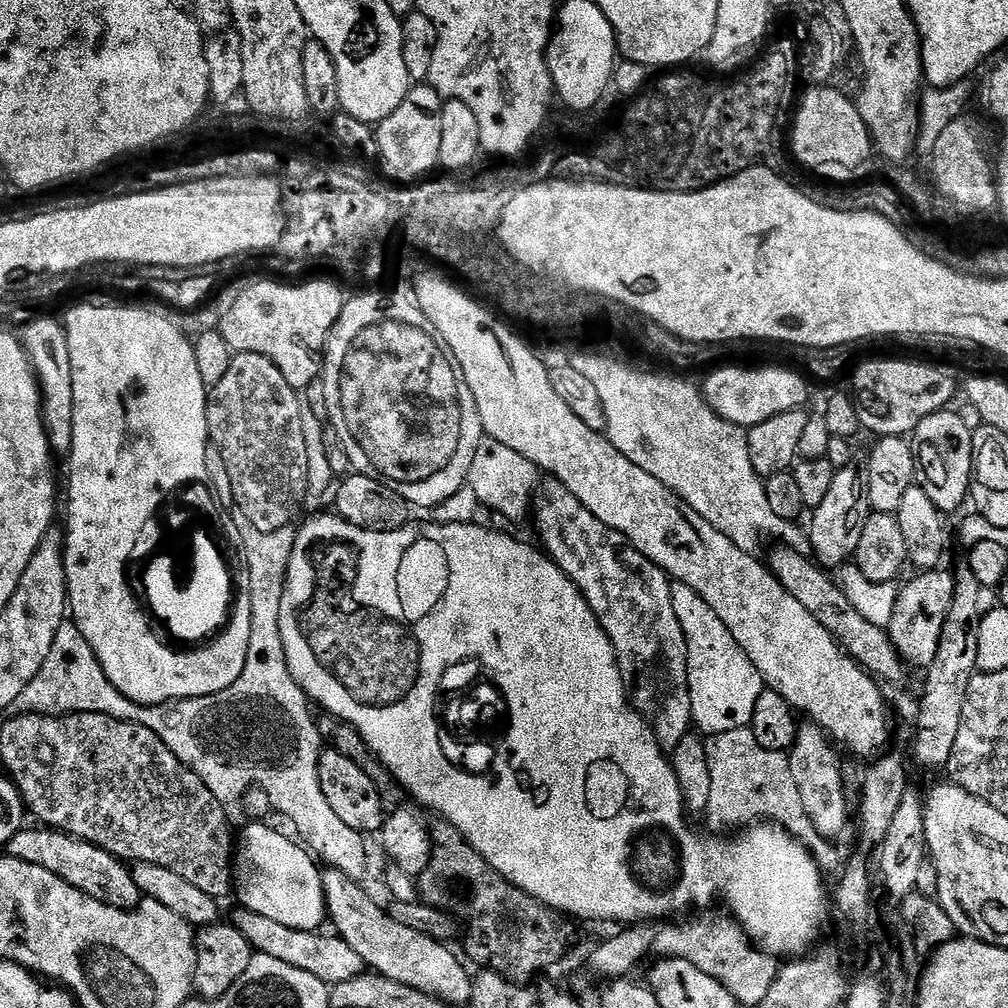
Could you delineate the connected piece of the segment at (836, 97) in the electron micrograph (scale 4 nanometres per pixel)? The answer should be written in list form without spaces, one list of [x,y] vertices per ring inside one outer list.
[[[812,86],[805,94],[800,109],[796,112],[796,125],[792,128],[792,152],[808,168],[821,168],[824,172],[841,172],[848,176],[856,172],[871,156],[874,156],[872,136],[868,133],[866,122],[862,122],[862,114],[857,101],[852,100],[844,92],[833,86]]]

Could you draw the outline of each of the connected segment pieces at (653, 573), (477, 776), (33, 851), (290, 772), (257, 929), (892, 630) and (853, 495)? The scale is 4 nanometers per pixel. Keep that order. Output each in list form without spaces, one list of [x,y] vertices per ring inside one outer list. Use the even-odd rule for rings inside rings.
[[[551,478],[539,481],[534,493],[534,516],[535,512],[536,528],[540,531],[539,543],[543,551],[568,575],[574,586],[578,586],[614,646],[616,665],[622,674],[624,691],[632,707],[647,720],[648,727],[655,734],[661,748],[676,748],[678,742],[682,742],[682,738],[689,735],[693,722],[686,638],[674,614],[670,577],[655,566],[644,566],[641,572],[635,572],[616,549],[622,544],[621,537],[602,522],[598,522],[598,518],[594,518],[594,514],[590,514],[590,510],[586,510],[586,506],[582,506],[582,502],[578,502],[578,498],[574,498],[574,494],[570,494],[570,490],[562,486],[562,482]]]
[[[488,668],[488,670],[490,670],[490,676],[486,676],[480,682],[468,682],[456,690],[444,690],[442,684],[436,684],[436,692],[432,692],[432,724],[436,724],[436,748],[440,748],[440,756],[444,756],[444,760],[448,763],[448,768],[452,768],[452,772],[460,772],[460,776],[469,776],[471,780],[488,780],[488,776],[492,776],[497,762],[502,762],[506,758],[512,736],[512,704],[508,704],[508,692],[504,692],[500,680],[496,680],[496,672],[492,672],[492,668]]]
[[[25,826],[21,832],[10,838],[7,855],[30,862],[34,866],[42,866],[42,870],[50,870],[50,874],[58,874],[62,882],[70,882],[78,890],[90,894],[98,902],[115,908],[137,908],[142,893],[132,877],[132,868],[117,856],[112,856],[96,844],[88,844],[77,840],[66,832],[53,830],[47,826]]]
[[[239,514],[234,515],[234,526],[238,526],[238,534],[242,534],[244,557],[248,563],[248,573],[250,574],[250,646],[246,654],[246,666],[242,670],[238,682],[226,686],[226,690],[222,690],[218,694],[210,694],[202,698],[171,700],[165,704],[135,704],[134,701],[130,698],[126,698],[116,689],[114,682],[110,682],[110,678],[106,678],[106,670],[102,670],[102,666],[98,662],[94,650],[90,650],[90,642],[86,642],[86,638],[82,638],[82,630],[78,630],[78,626],[74,622],[66,622],[58,630],[58,638],[54,638],[54,646],[50,650],[48,657],[46,657],[46,662],[42,662],[42,670],[38,670],[34,682],[30,682],[30,686],[26,686],[26,690],[22,690],[22,694],[18,694],[14,705],[15,711],[20,714],[35,714],[37,716],[67,716],[70,712],[89,712],[90,714],[106,714],[110,718],[118,718],[128,724],[141,724],[142,726],[146,726],[146,730],[154,730],[154,734],[157,734],[158,738],[161,738],[162,742],[165,742],[166,746],[169,746],[171,752],[183,762],[191,772],[198,774],[198,778],[202,778],[206,790],[210,790],[210,794],[214,794],[214,798],[218,798],[221,802],[229,802],[228,800],[234,800],[234,802],[239,801],[244,792],[254,786],[266,790],[267,794],[270,796],[273,809],[275,809],[277,813],[281,812],[281,814],[296,827],[297,833],[295,832],[295,835],[299,837],[328,868],[342,870],[342,874],[346,874],[352,880],[359,881],[361,879],[360,875],[368,868],[368,848],[364,845],[365,837],[359,832],[350,830],[350,826],[346,826],[346,822],[342,822],[342,818],[338,818],[338,814],[334,814],[334,809],[330,806],[330,802],[326,802],[326,794],[322,794],[322,786],[318,782],[318,766],[320,765],[320,753],[322,751],[322,741],[318,734],[318,726],[312,717],[313,709],[310,707],[308,696],[302,690],[302,686],[298,686],[294,674],[290,674],[290,666],[286,662],[286,650],[282,646],[280,607],[282,606],[284,584],[288,581],[290,565],[294,559],[294,553],[297,551],[297,529],[289,526],[282,530],[263,532],[262,530],[256,529],[255,526],[250,526],[250,522],[246,522],[246,518]]]
[[[236,910],[230,920],[246,938],[246,942],[250,942],[253,950],[270,954],[270,958],[278,958],[278,962],[286,962],[286,966],[306,970],[306,974],[314,974],[314,978],[318,978],[324,984],[331,986],[338,982],[346,982],[355,976],[365,975],[366,965],[358,950],[354,950],[340,936],[323,936],[323,931],[320,930],[299,932],[290,926],[282,926],[282,922],[262,918],[262,914],[254,914],[247,910]]]
[[[921,571],[908,585],[903,585],[894,606],[894,618],[887,626],[889,638],[905,665],[912,664],[920,670],[927,670],[938,654],[938,642],[942,638],[942,626],[950,614],[950,602],[954,602],[956,578],[951,571]]]
[[[856,466],[839,469],[834,483],[826,493],[826,499],[811,513],[810,548],[812,544],[811,555],[815,563],[824,570],[836,570],[847,565],[855,557],[858,541],[862,539],[862,526],[868,521],[869,515],[870,505],[865,473],[861,469],[859,472]]]

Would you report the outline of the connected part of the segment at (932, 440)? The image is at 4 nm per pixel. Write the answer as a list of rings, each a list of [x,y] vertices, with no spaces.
[[[945,410],[930,414],[930,418],[922,418],[922,422],[914,433],[916,467],[919,475],[924,476],[922,487],[937,510],[945,514],[956,512],[969,499],[972,486],[972,433],[966,430],[966,422],[962,422],[959,411]]]

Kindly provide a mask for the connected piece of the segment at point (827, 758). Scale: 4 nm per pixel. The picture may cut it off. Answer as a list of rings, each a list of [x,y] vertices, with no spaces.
[[[804,722],[797,727],[796,741],[788,752],[790,774],[794,774],[802,806],[806,806],[806,814],[810,814],[810,822],[814,822],[818,834],[825,838],[842,835],[848,824],[848,796],[844,793],[844,772],[840,769],[841,753],[835,750],[827,732],[816,724]]]

